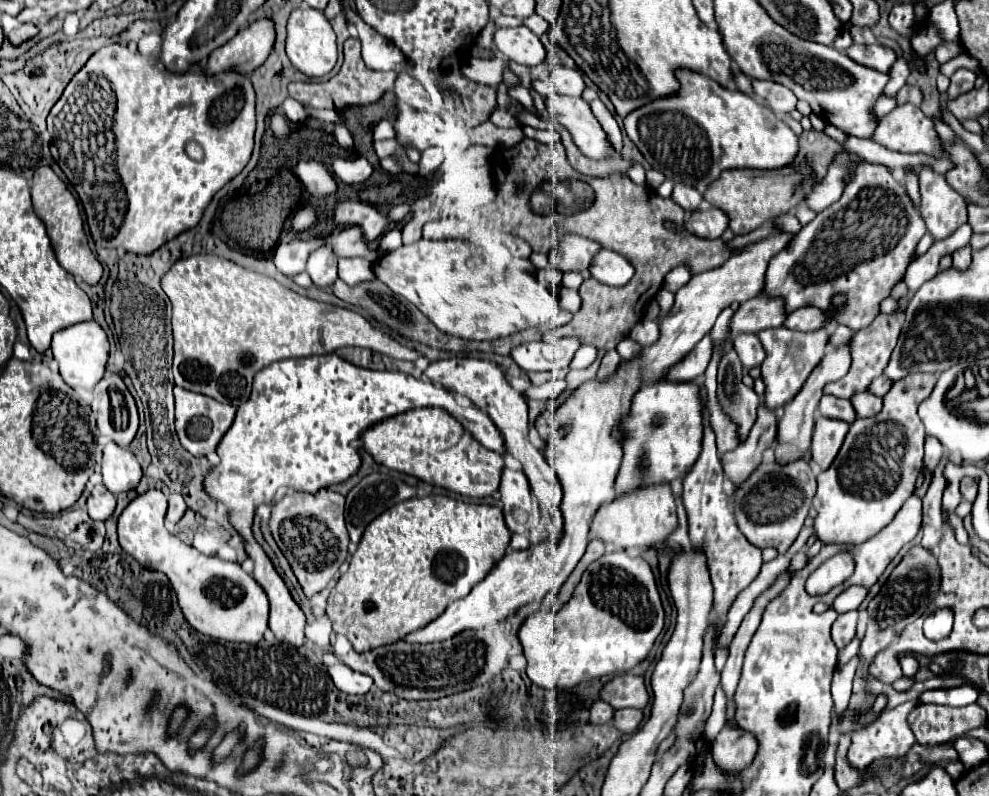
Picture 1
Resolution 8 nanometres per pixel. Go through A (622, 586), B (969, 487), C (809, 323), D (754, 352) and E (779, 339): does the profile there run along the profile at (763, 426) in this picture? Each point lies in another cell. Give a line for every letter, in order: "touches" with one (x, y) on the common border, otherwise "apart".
A: apart
B: apart
C: apart
D: apart
E: touches (767, 406)

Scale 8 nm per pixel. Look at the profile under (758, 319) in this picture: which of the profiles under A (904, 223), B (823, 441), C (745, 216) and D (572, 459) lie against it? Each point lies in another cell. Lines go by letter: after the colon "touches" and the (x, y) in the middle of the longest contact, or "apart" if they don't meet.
A: touches (776, 298)
B: apart
C: apart
D: touches (750, 298)

